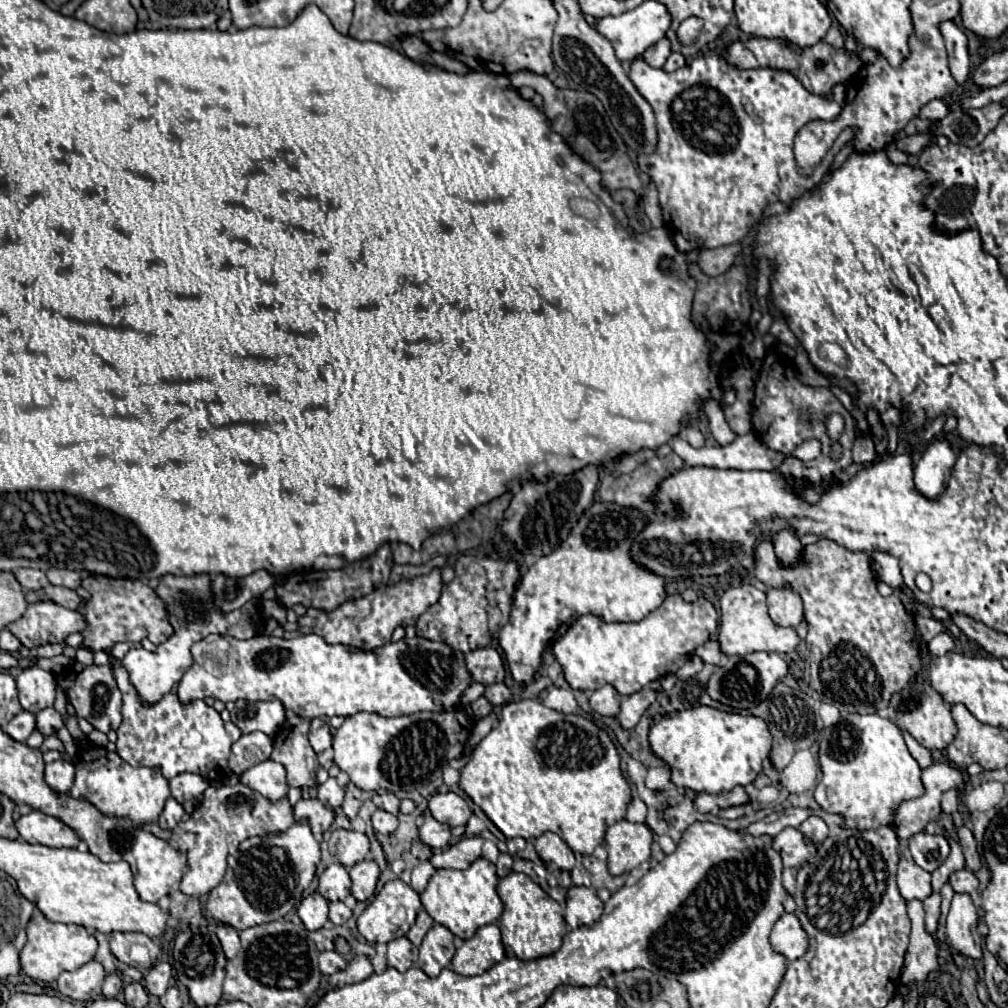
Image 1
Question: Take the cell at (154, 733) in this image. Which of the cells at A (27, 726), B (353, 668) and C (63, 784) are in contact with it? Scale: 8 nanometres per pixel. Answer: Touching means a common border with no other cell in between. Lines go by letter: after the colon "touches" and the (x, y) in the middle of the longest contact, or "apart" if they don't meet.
A: apart
B: touches (187, 702)
C: apart

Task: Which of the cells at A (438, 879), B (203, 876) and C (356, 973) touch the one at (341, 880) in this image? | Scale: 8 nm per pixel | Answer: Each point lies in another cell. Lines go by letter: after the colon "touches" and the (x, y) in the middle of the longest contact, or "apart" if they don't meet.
A: apart
B: apart
C: apart

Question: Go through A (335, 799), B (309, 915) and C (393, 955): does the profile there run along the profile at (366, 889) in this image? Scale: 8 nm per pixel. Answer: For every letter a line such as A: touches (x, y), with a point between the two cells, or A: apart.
A: apart
B: apart
C: apart

